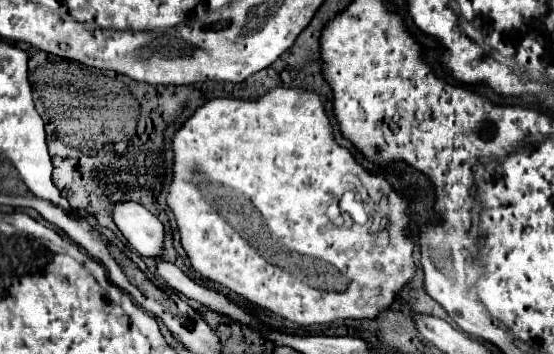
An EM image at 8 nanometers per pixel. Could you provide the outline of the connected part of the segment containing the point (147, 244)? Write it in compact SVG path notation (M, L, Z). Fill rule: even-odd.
M121 202L113 206L115 224L131 244L131 248L143 258L163 258L165 226L141 204Z

